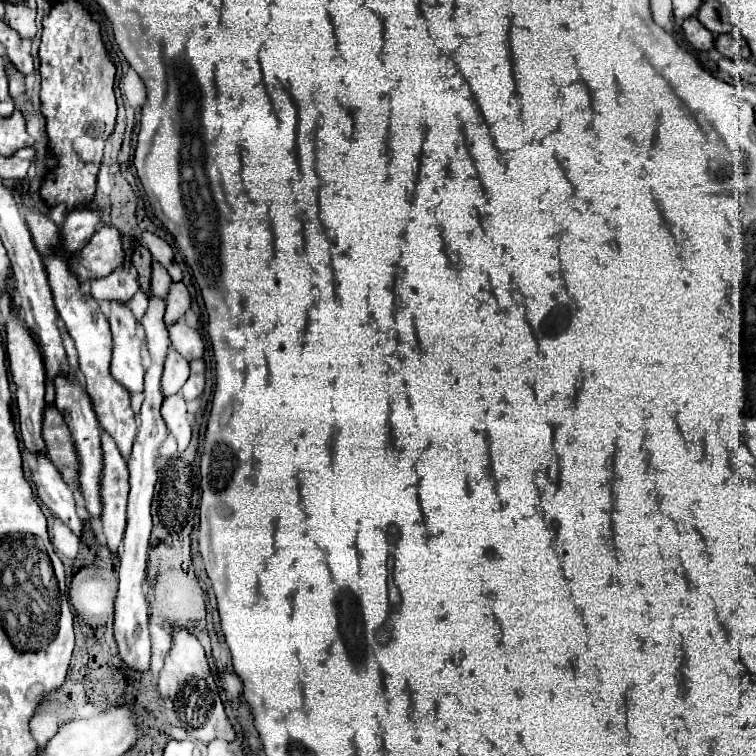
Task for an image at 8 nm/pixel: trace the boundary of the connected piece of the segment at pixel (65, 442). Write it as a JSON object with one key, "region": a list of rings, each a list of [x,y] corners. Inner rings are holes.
{"region":[[[52,404],[44,410],[44,422],[42,422],[42,438],[46,442],[46,454],[52,460],[52,464],[58,468],[64,480],[76,480],[76,452],[72,444],[72,436],[60,418],[60,412]]]}

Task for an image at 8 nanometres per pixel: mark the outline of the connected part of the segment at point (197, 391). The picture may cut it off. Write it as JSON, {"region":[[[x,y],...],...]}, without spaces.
{"region":[[[192,360],[190,362],[190,376],[180,392],[182,392],[184,400],[196,400],[202,394],[202,390],[204,390],[204,362]]]}

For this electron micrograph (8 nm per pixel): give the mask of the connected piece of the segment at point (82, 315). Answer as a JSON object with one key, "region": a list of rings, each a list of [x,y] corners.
{"region":[[[26,208],[26,222],[28,222],[32,238],[36,242],[36,248],[42,254],[44,266],[48,270],[48,280],[50,280],[50,286],[52,286],[56,310],[58,310],[60,318],[64,320],[66,330],[76,344],[80,372],[84,374],[84,388],[86,388],[86,394],[92,400],[98,424],[106,434],[110,434],[114,438],[120,454],[124,458],[130,458],[132,444],[134,444],[134,438],[136,438],[136,416],[134,416],[134,410],[130,406],[130,392],[124,390],[110,376],[110,370],[108,370],[112,355],[112,334],[110,326],[108,326],[108,320],[102,314],[98,302],[80,292],[78,280],[68,270],[68,256],[64,256],[62,252],[56,252],[56,254],[52,252],[52,248],[58,246],[58,236],[60,236],[58,226],[52,220],[48,220],[46,216],[42,216],[42,214],[38,214],[36,210],[30,210],[30,208]]]}

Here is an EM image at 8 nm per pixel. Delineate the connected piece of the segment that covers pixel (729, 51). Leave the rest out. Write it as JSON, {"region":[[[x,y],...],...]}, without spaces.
{"region":[[[736,30],[728,32],[728,34],[716,36],[714,48],[722,56],[728,56],[728,58],[734,58],[734,60],[746,60],[746,58],[750,58],[750,48],[748,48],[746,40]]]}

